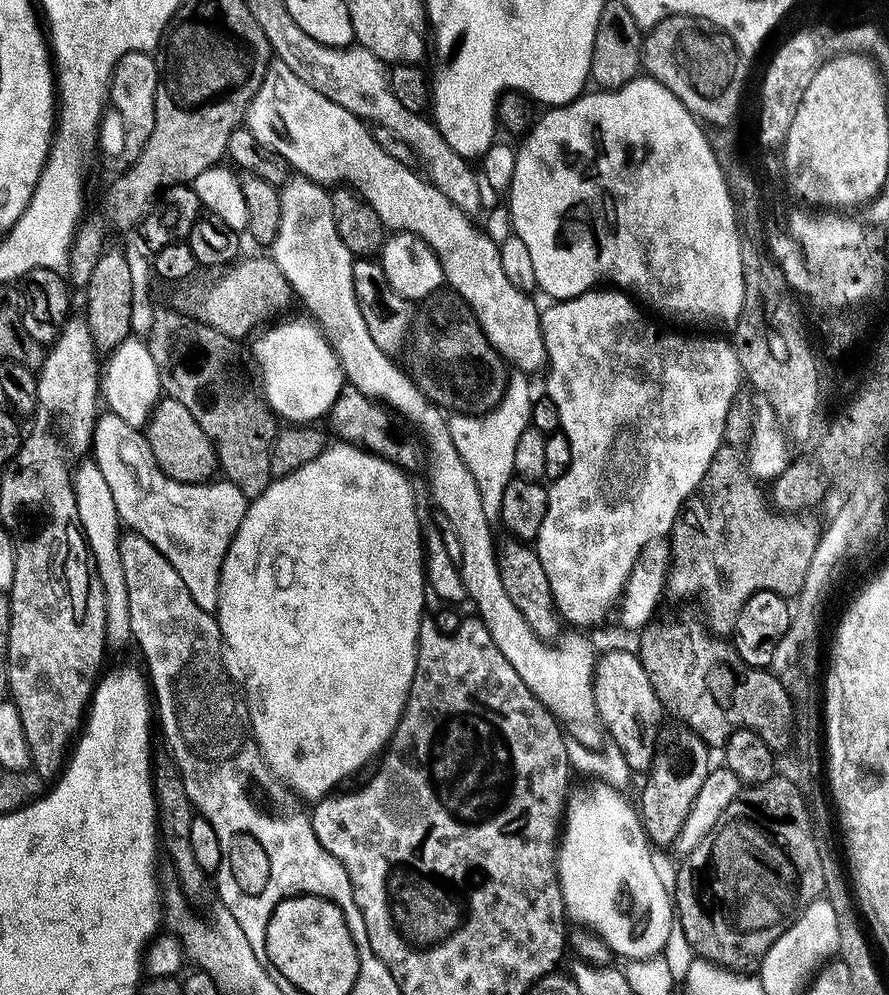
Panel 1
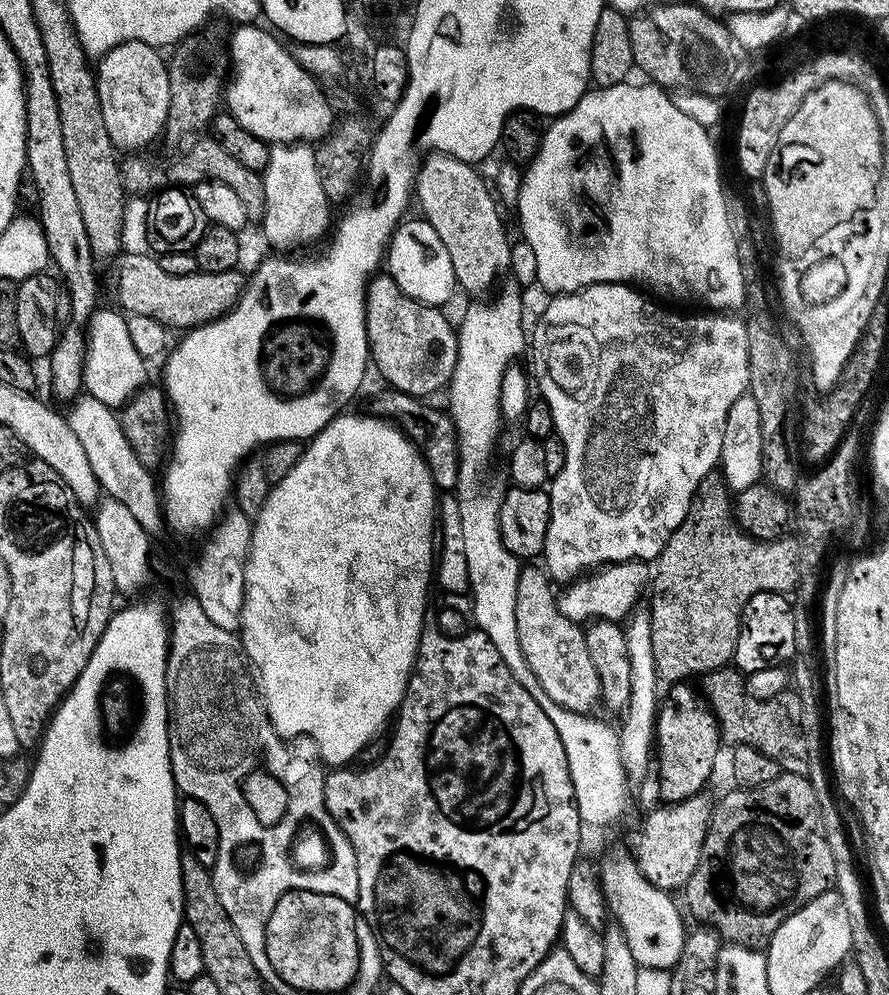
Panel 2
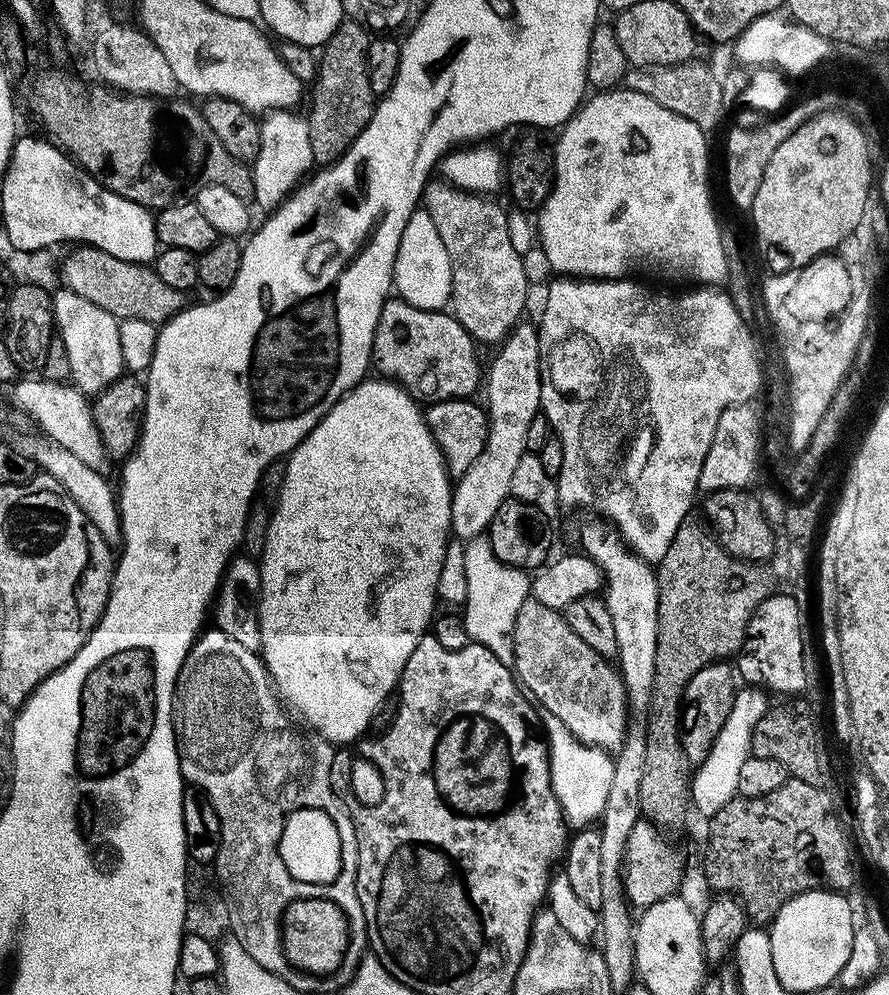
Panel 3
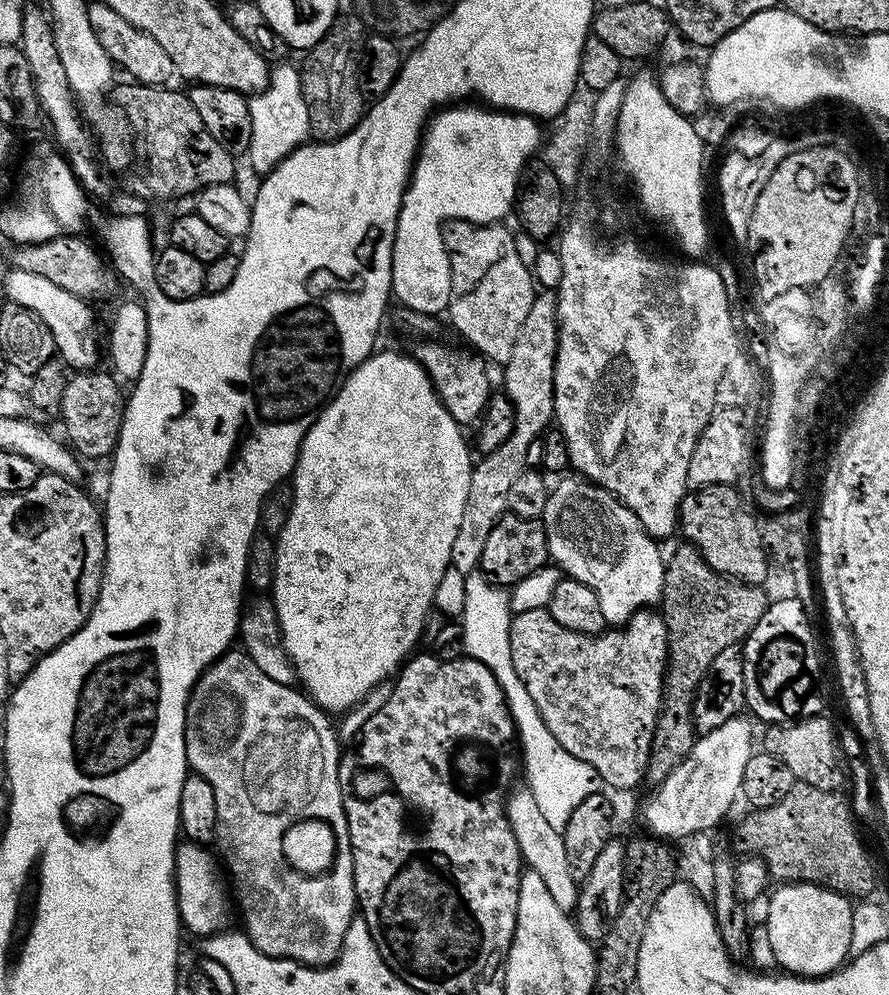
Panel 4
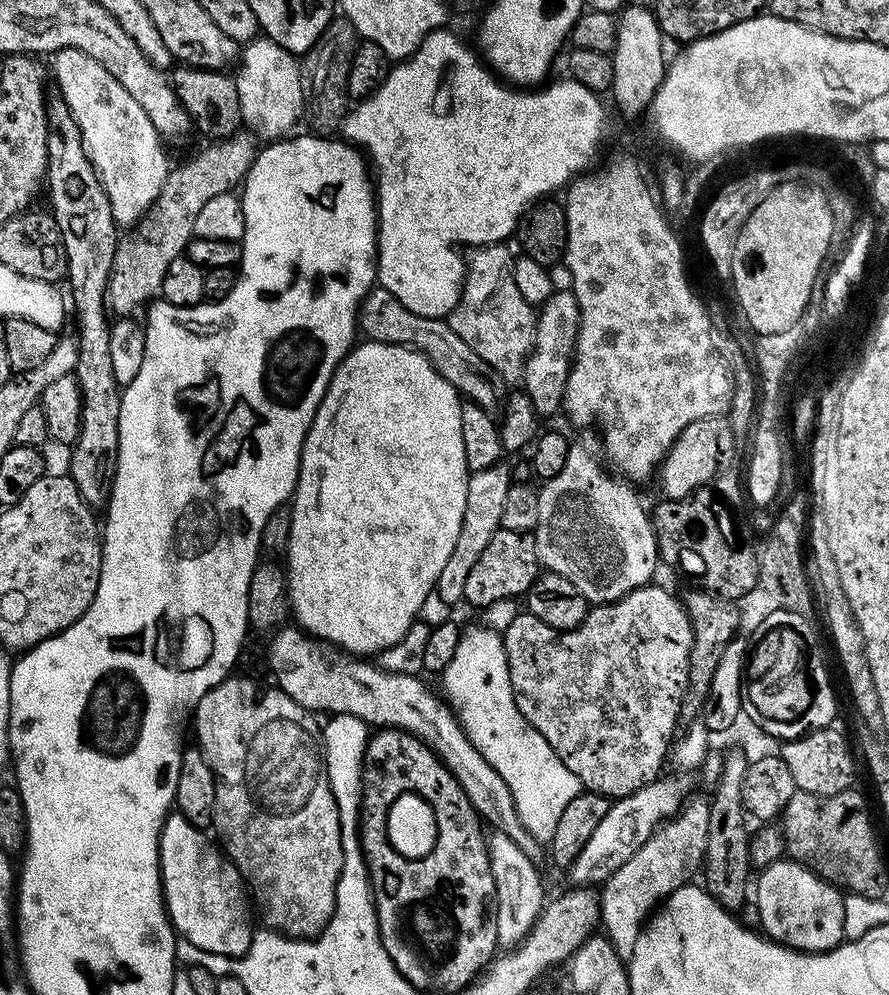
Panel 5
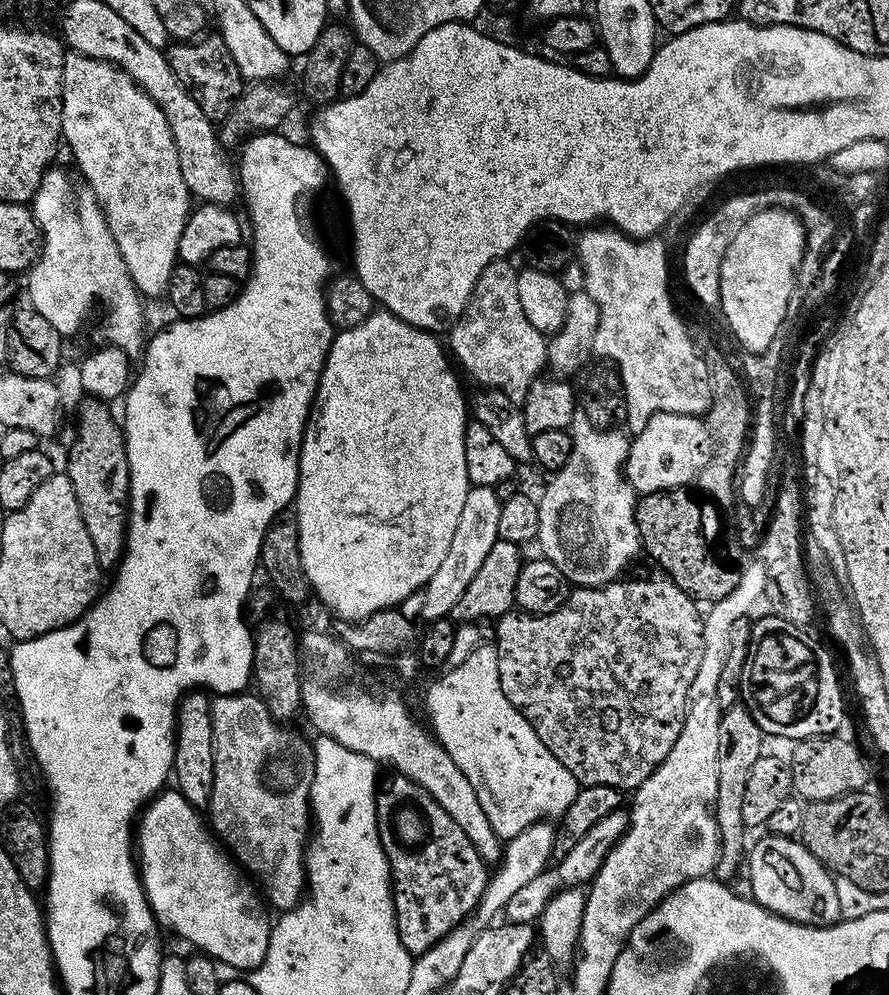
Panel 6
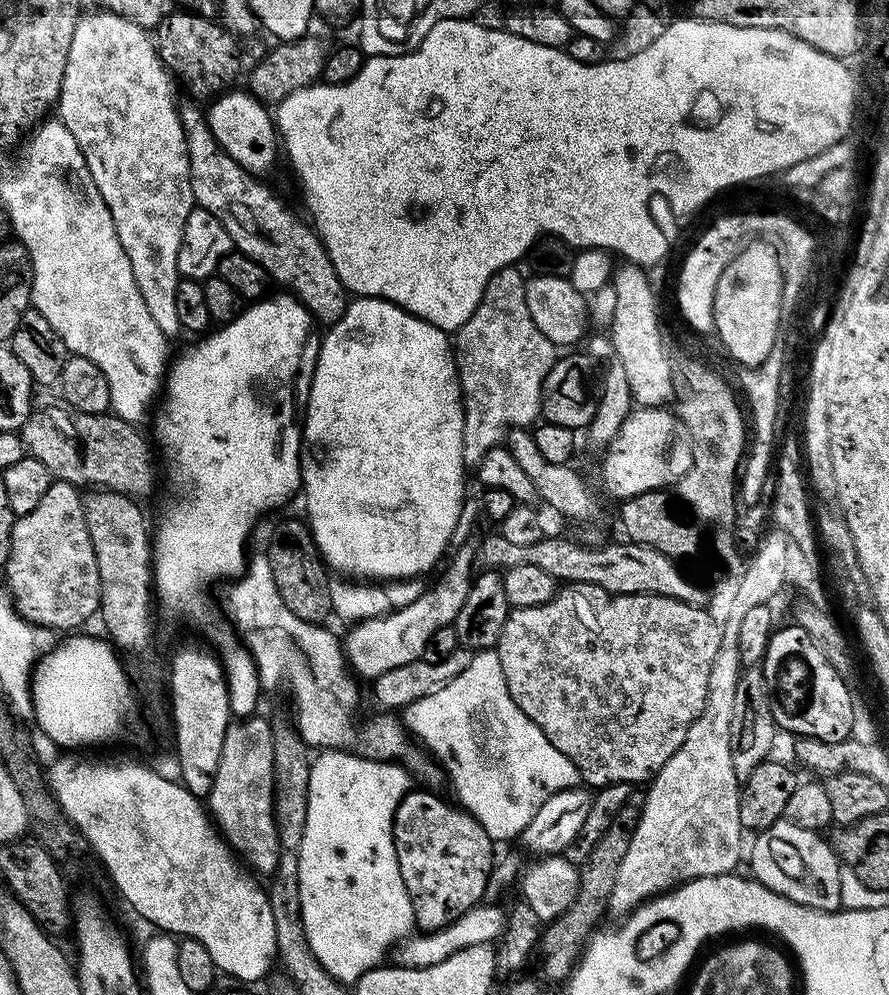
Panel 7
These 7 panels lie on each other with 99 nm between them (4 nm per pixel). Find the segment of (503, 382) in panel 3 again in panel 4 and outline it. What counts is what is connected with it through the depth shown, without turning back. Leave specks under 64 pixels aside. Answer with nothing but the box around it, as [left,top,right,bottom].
[451,290,558,574]

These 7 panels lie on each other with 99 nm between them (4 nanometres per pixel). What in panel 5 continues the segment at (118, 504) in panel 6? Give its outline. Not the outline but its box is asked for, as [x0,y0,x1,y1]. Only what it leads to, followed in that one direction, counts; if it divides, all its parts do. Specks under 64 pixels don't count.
[46,98,121,510]

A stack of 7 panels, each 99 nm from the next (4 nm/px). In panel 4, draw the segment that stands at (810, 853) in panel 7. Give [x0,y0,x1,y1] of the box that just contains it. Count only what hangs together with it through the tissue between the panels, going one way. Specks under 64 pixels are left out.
[768,884,853,978]

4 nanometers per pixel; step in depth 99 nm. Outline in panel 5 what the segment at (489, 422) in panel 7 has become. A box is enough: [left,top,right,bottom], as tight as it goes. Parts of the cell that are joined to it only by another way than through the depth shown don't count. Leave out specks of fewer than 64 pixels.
[446,243,536,382]

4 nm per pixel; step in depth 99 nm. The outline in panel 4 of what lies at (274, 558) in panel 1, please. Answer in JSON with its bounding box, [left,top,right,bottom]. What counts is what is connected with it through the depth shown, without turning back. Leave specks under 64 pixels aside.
[270,352,474,714]

